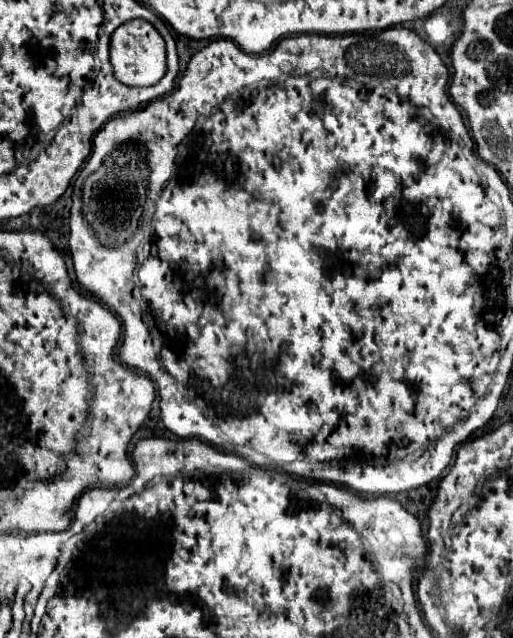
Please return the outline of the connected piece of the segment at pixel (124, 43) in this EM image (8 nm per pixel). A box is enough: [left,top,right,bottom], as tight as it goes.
[109,20,167,86]

